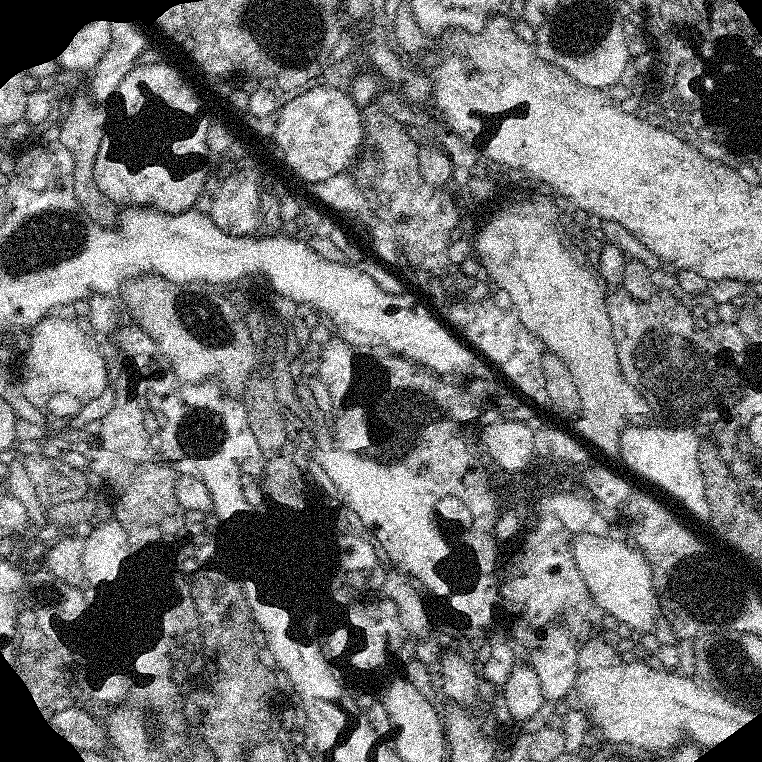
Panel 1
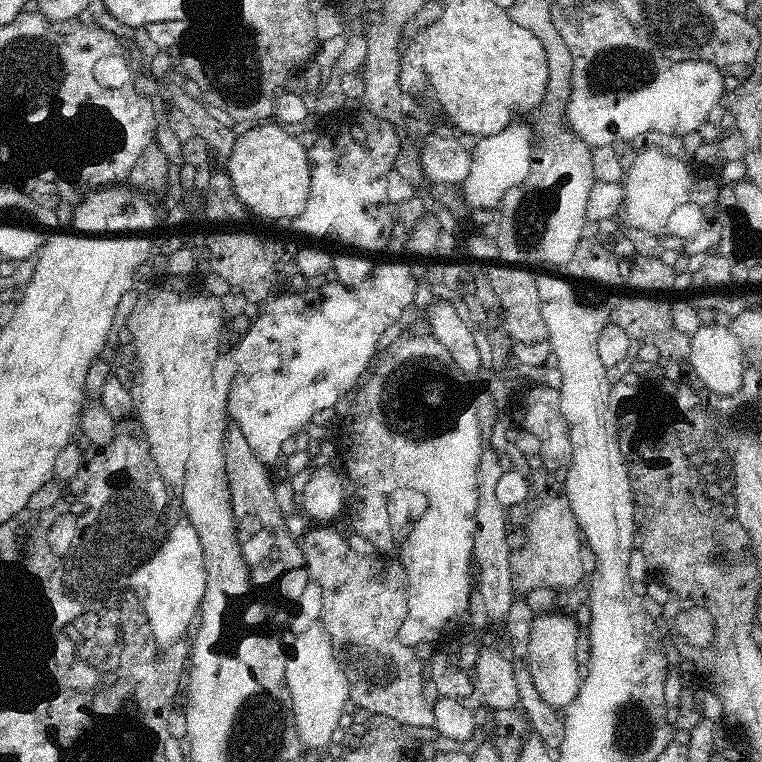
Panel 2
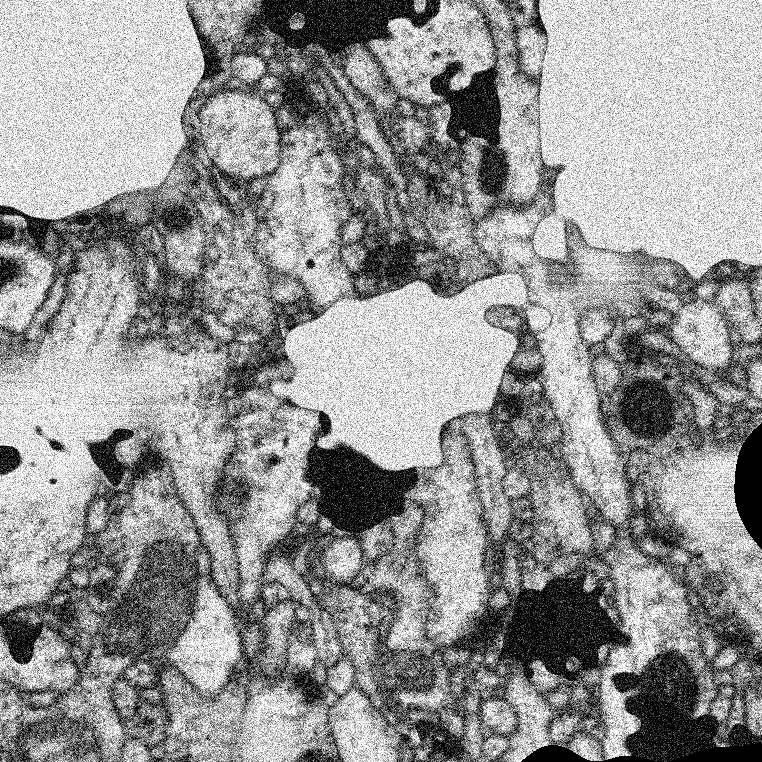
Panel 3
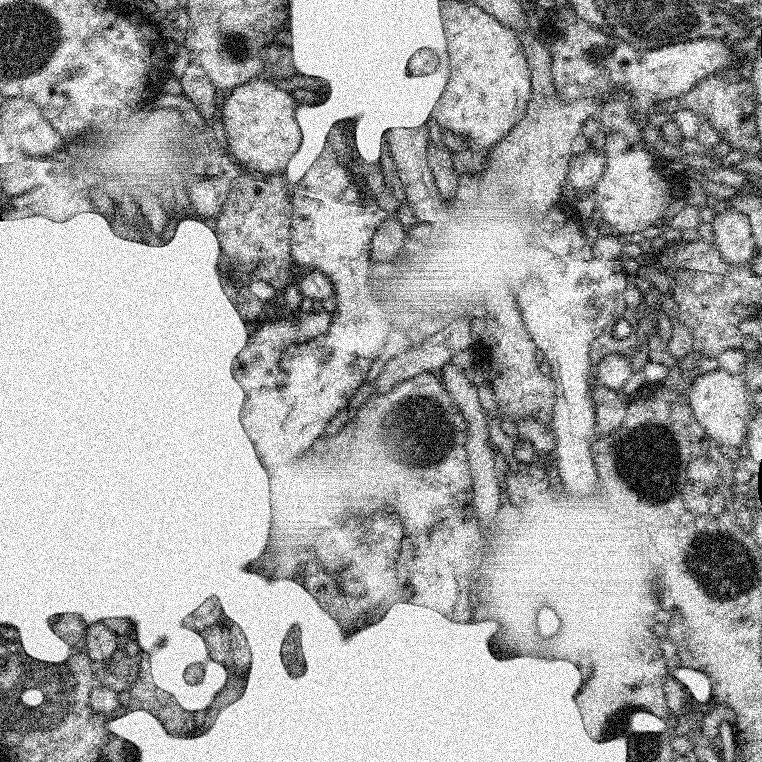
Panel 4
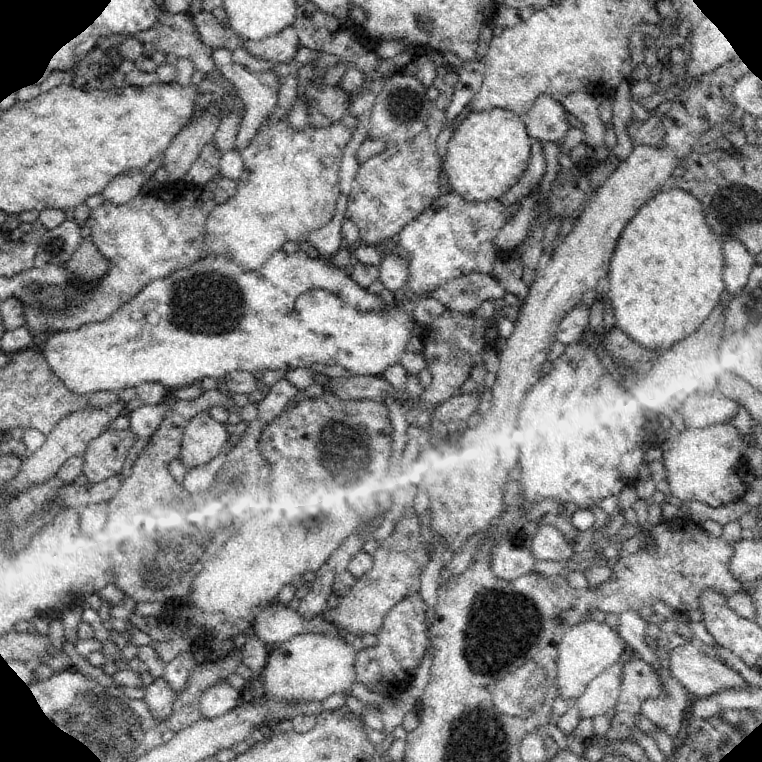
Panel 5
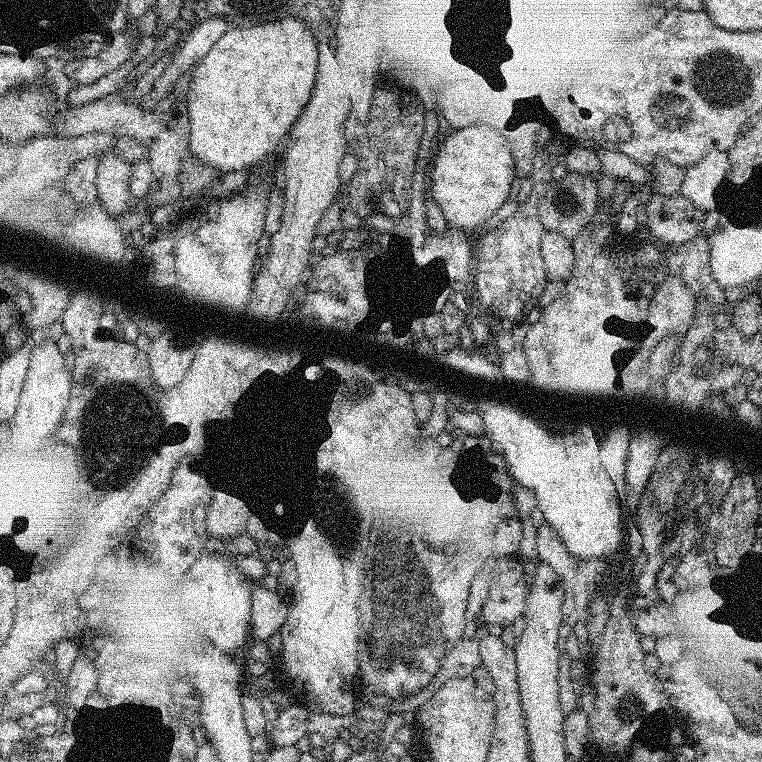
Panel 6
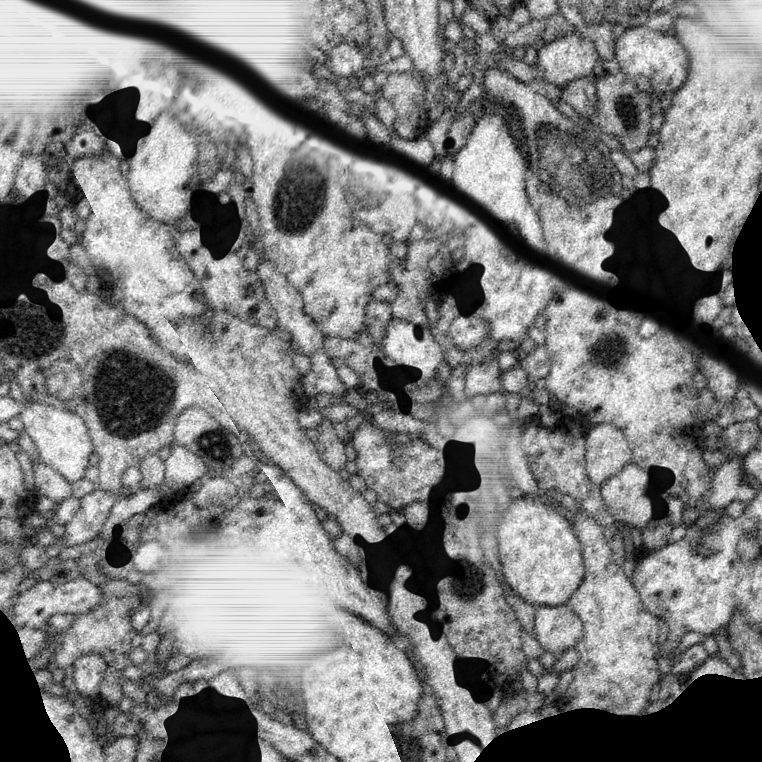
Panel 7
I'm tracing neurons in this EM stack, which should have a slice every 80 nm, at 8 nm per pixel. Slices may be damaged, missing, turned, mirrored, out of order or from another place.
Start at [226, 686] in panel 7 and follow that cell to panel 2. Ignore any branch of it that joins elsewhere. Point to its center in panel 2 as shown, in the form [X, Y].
[605, 199]

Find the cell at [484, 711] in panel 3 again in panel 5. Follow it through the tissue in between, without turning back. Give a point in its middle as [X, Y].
[158, 698]

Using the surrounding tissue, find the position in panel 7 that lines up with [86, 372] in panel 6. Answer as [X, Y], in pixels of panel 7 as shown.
[113, 452]

